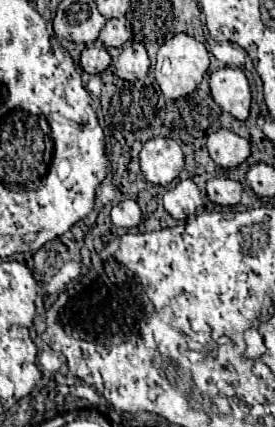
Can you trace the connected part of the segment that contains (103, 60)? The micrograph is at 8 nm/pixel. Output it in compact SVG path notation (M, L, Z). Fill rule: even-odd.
M85 48L81 54L81 68L89 74L99 74L111 64L111 56L105 48Z

